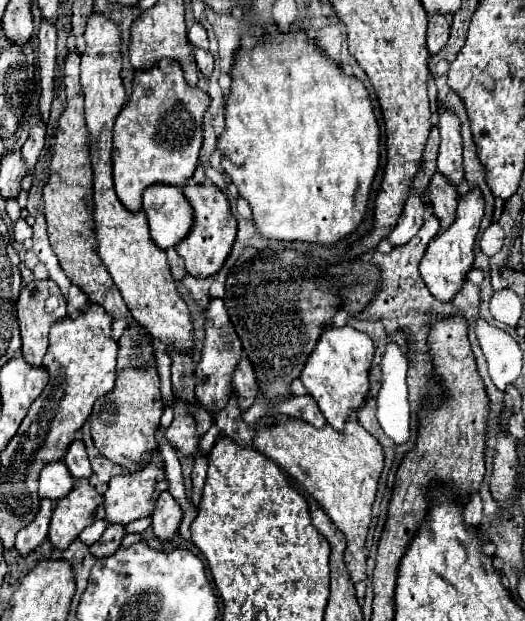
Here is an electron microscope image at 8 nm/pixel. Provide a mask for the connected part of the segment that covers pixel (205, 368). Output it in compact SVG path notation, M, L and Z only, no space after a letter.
M211 298L207 306L207 322L205 322L205 342L201 350L201 360L195 368L195 396L207 408L223 408L231 394L231 374L237 366L237 360L243 356L243 346L239 344L239 336L227 316L225 304L221 298Z

